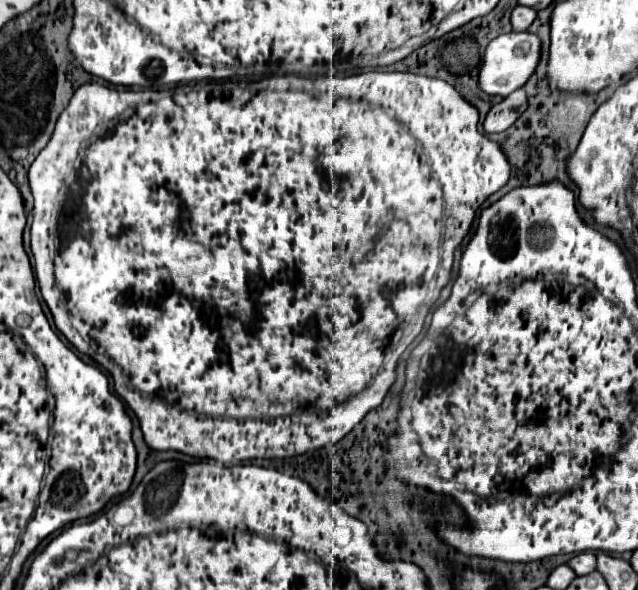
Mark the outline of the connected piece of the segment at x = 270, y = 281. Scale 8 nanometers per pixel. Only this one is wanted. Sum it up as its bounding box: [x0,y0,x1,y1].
[28,72,510,464]

